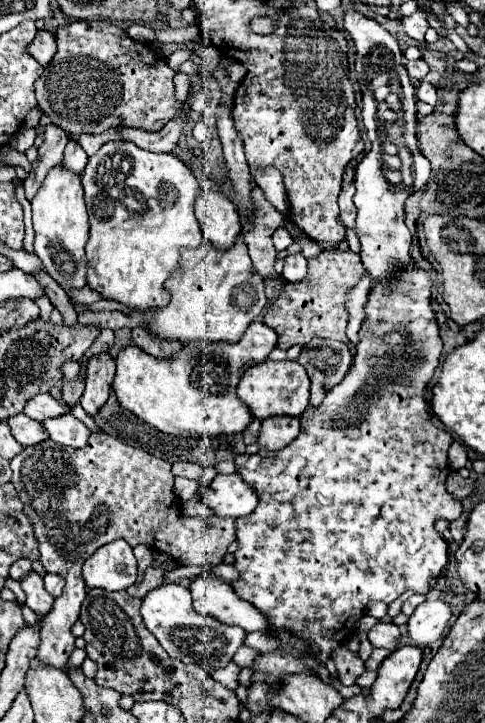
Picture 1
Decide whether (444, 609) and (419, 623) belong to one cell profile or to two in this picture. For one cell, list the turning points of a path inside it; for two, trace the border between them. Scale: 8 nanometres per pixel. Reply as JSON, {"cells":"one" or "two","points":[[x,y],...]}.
{"cells":"one","points":[[431,620]]}

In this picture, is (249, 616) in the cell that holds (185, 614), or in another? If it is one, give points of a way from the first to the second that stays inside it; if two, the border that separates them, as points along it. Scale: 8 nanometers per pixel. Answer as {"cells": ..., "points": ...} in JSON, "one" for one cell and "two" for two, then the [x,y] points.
{"cells":"two","points":[[189,588],[193,596],[194,608],[199,613],[208,614],[208,616],[224,622],[224,624],[239,626],[247,633]]}

